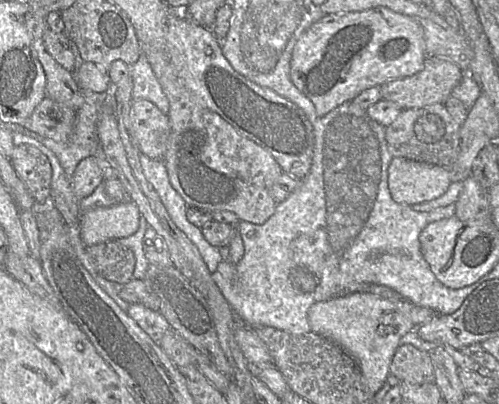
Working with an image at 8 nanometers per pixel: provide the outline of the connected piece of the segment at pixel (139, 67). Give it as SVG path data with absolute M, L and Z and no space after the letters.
M145 53L131 66L133 79L133 100L145 99L154 103L163 113L168 114L169 100L158 82Z

